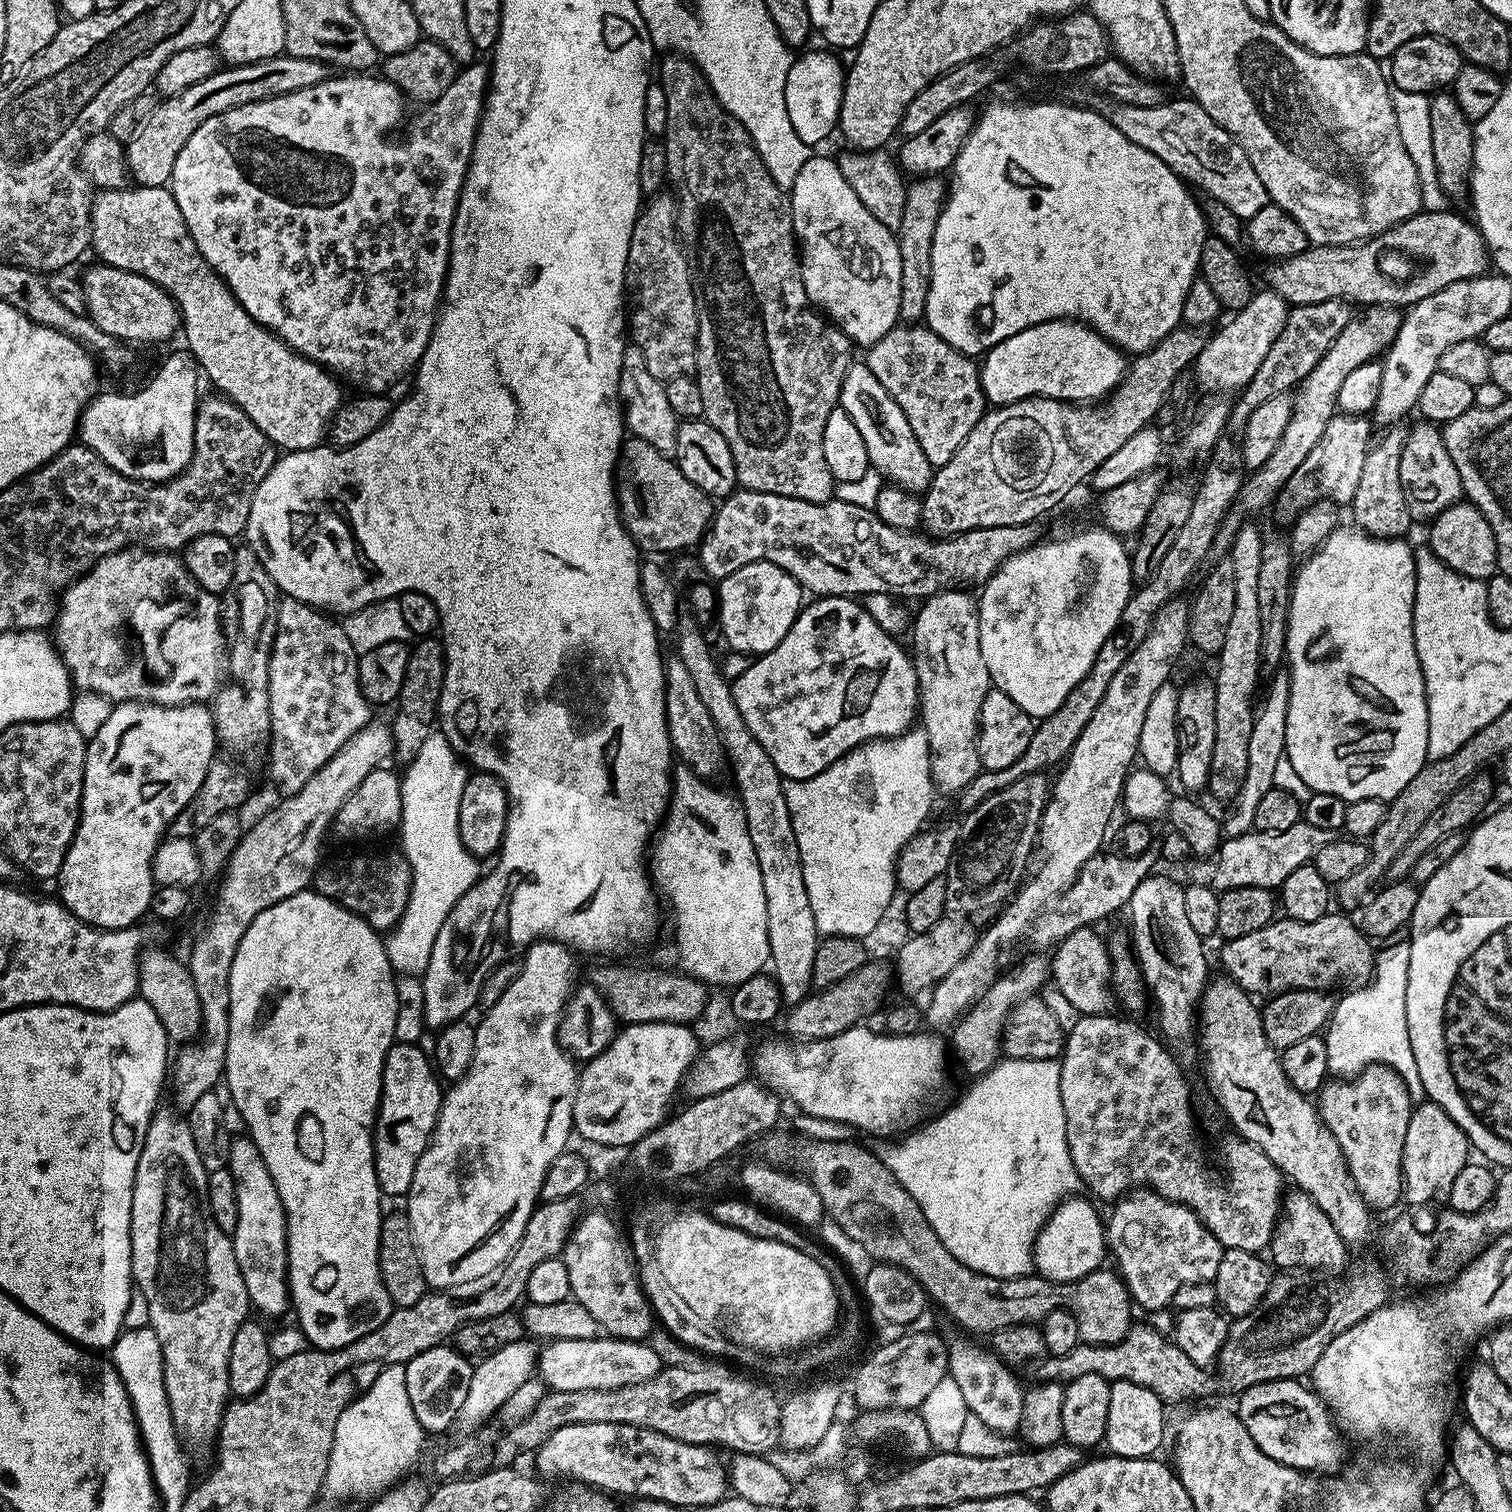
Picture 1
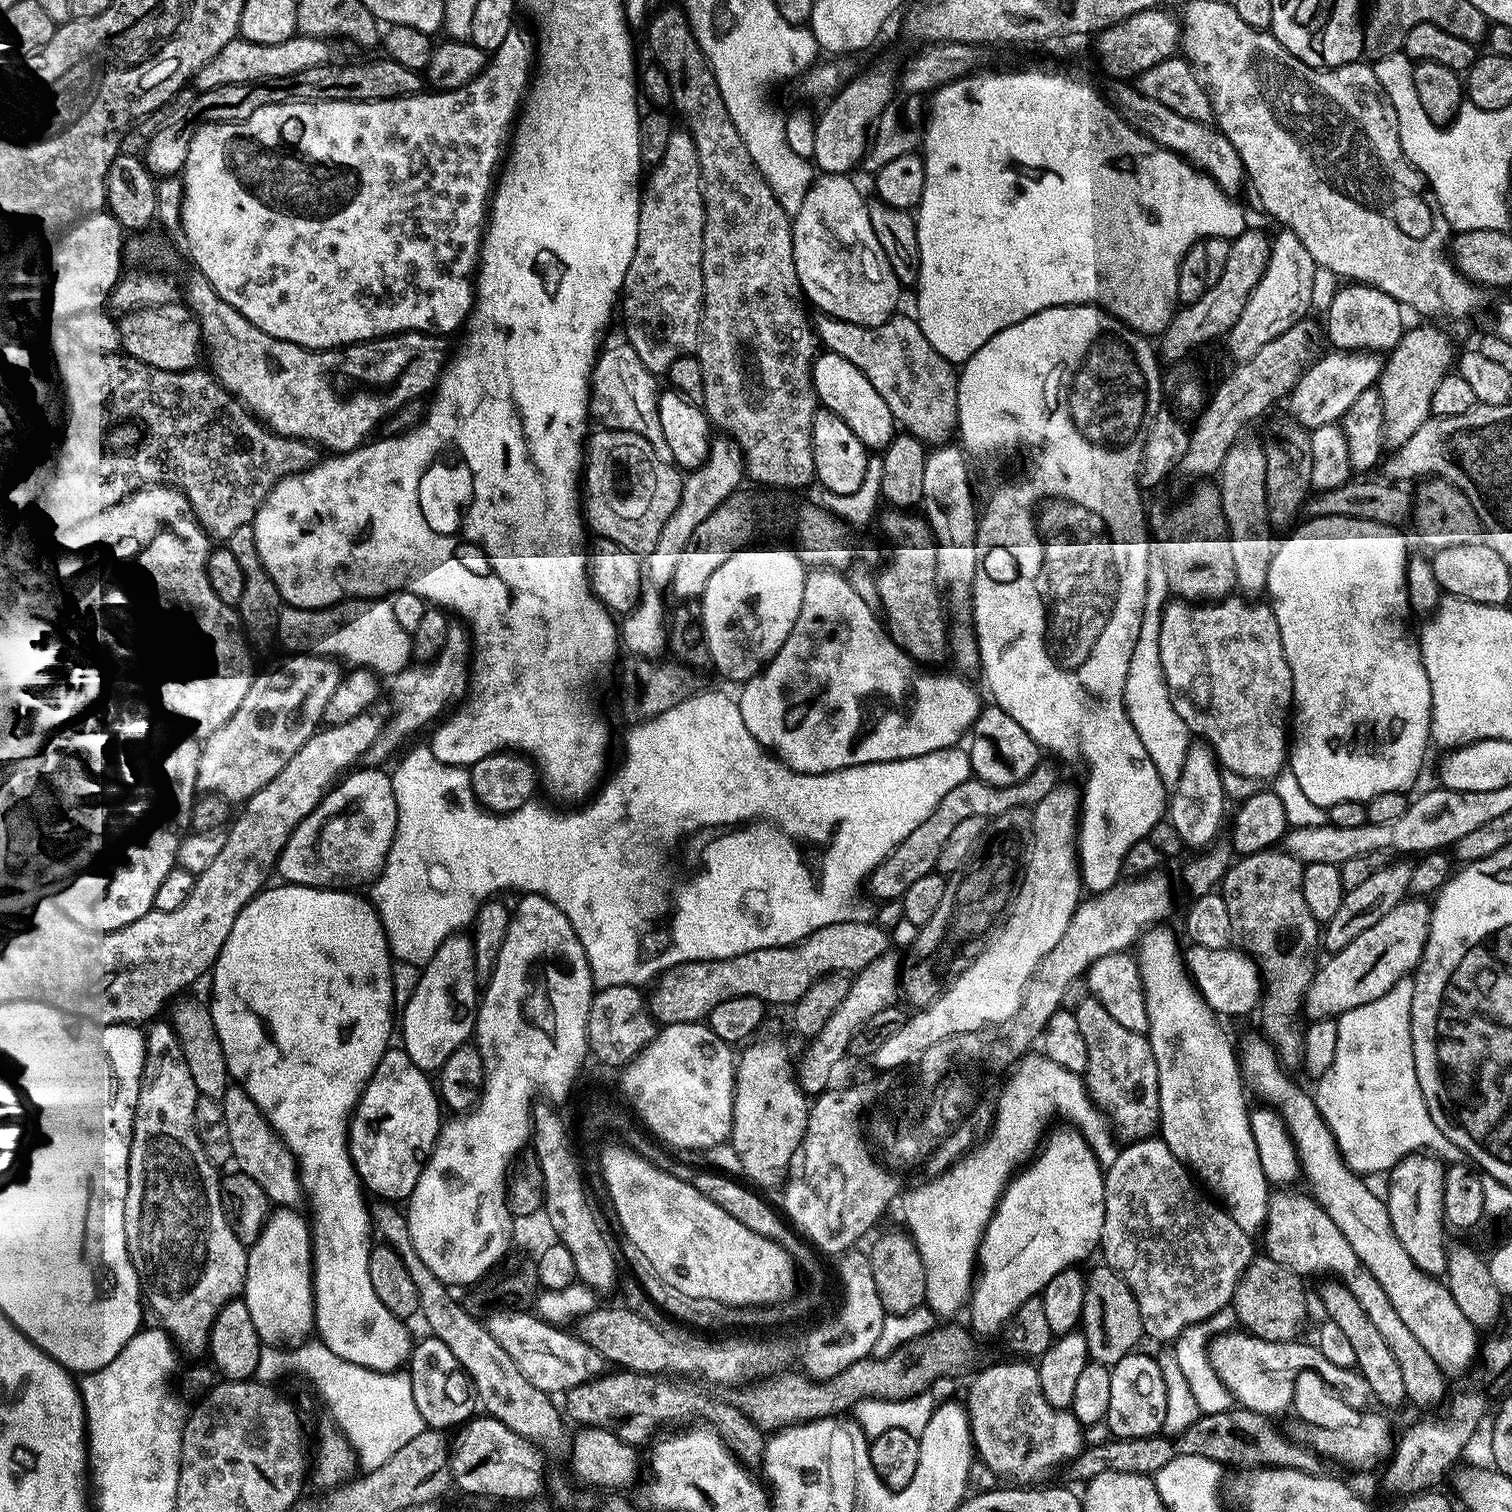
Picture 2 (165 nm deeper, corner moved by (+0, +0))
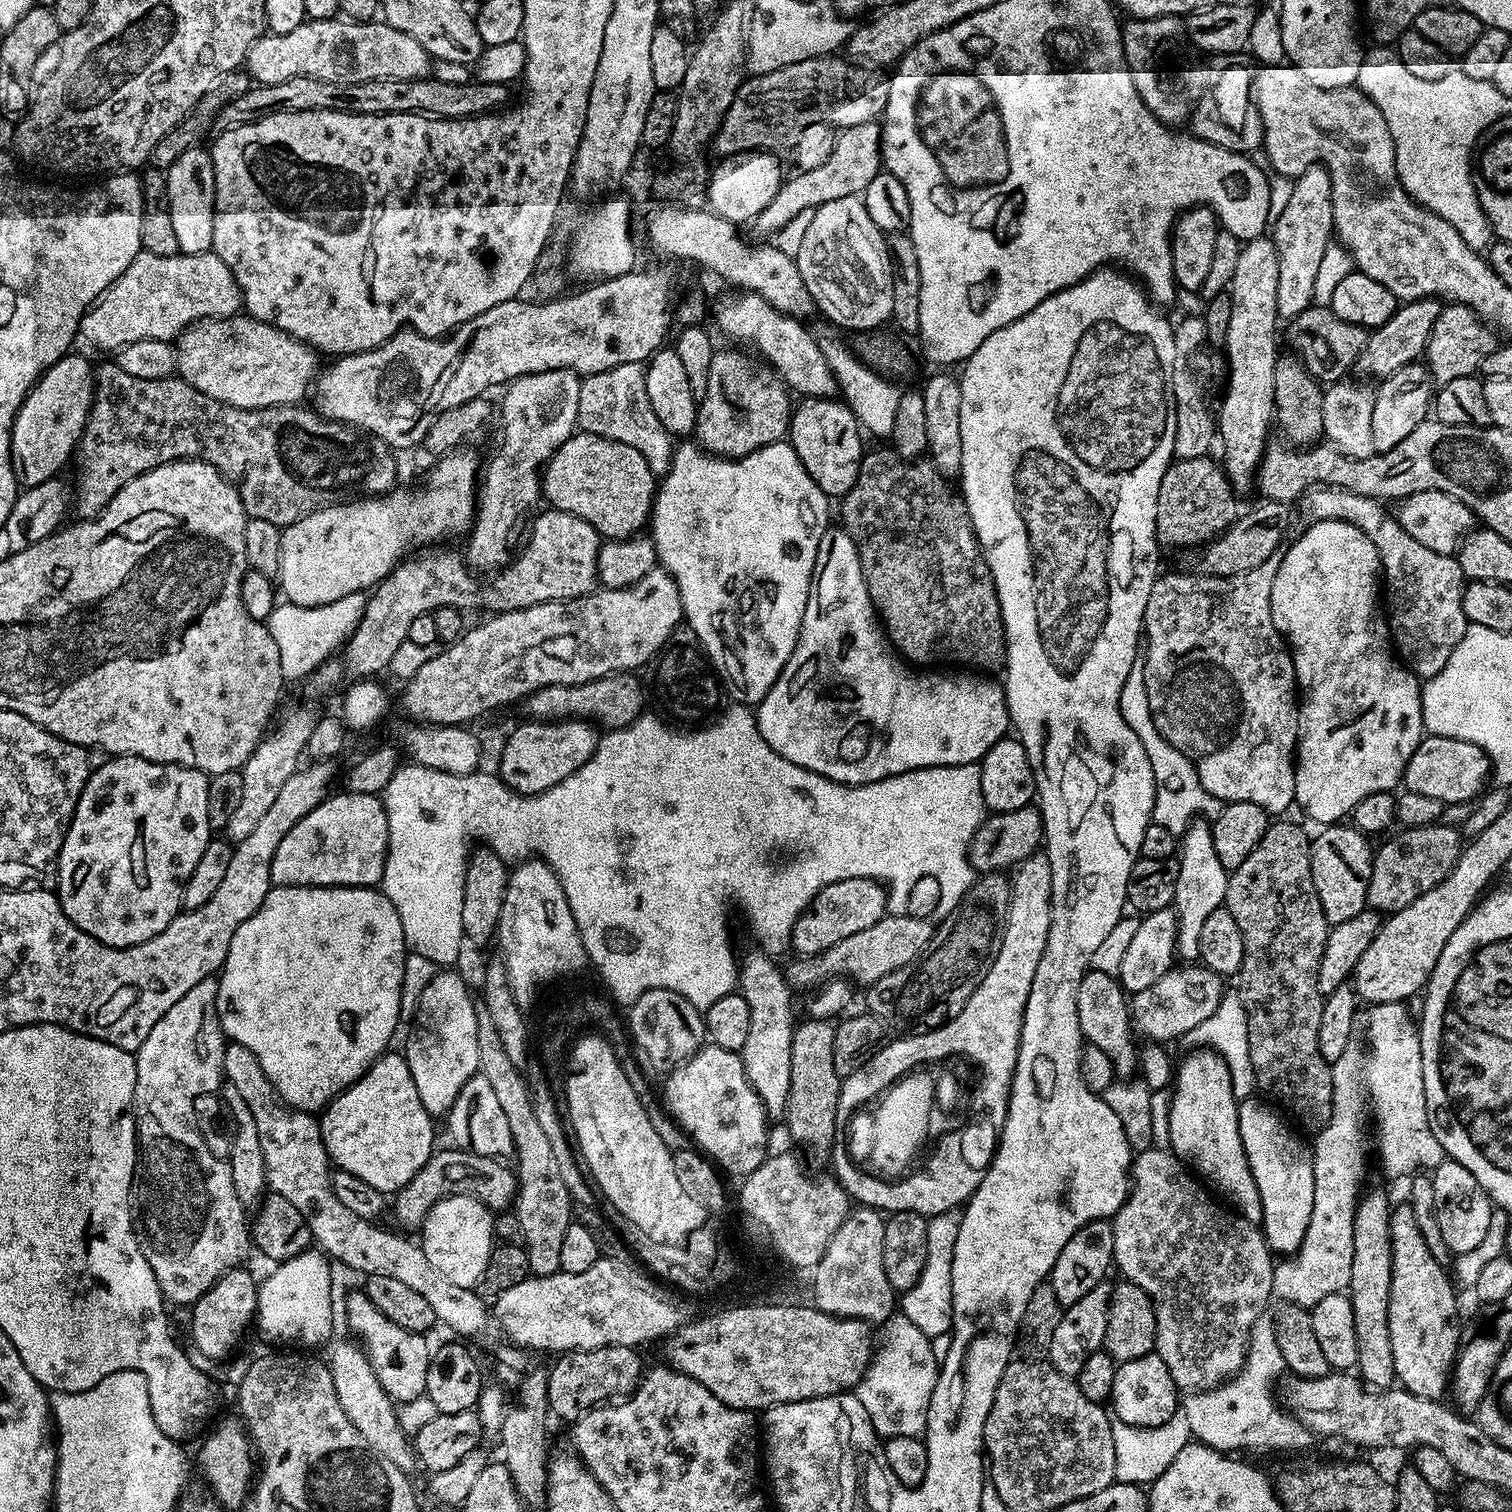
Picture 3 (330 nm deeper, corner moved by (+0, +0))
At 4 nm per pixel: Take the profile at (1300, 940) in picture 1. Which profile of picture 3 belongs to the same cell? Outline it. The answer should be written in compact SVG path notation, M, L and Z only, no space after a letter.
M1173 966L1169 972L1162 974L1162 978L1158 978L1158 982L1154 982L1154 986L1131 997L1130 1021L1133 1033L1137 1037L1146 1036L1142 1038L1152 1042L1167 1042L1166 1040L1176 1040L1179 1036L1180 1039L1187 1037L1188 1032L1194 1030L1194 1026L1202 1026L1202 1022L1206 1022L1206 1018L1210 1018L1210 1014L1218 1010L1220 999L1226 991L1224 984L1225 981L1221 977L1203 966Z

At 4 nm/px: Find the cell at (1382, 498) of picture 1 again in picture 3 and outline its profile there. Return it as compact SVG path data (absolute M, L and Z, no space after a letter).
M1445 303L1438 314L1438 322L1434 322L1434 330L1430 330L1430 338L1426 349L1426 367L1433 381L1437 385L1450 382L1459 376L1474 376L1480 372L1482 362L1486 362L1495 348L1498 347L1497 333L1489 325L1485 324L1474 310L1470 310L1466 304Z

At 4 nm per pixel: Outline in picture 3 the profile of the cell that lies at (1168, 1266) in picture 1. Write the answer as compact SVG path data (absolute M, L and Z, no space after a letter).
M1155 1146L1147 1148L1144 1152L1136 1152L1132 1161L1132 1171L1130 1173L1130 1191L1124 1205L1116 1211L1115 1216L1111 1217L1110 1223L1112 1225L1112 1234L1114 1236L1114 1254L1112 1255L1114 1261L1115 1271L1120 1271L1119 1274L1123 1279L1128 1280L1132 1284L1142 1286L1142 1290L1146 1290L1146 1294L1152 1300L1154 1305L1154 1314L1156 1315L1156 1346L1154 1349L1155 1355L1162 1358L1162 1362L1166 1362L1166 1370L1170 1370L1170 1378L1174 1378L1177 1389L1183 1390L1185 1393L1191 1394L1193 1392L1205 1392L1207 1388L1216 1388L1219 1384L1224 1383L1226 1380L1231 1380L1233 1376L1239 1372L1241 1366L1244 1364L1244 1359L1248 1353L1248 1336L1252 1333L1252 1327L1254 1322L1259 1316L1265 1315L1266 1309L1264 1308L1268 1304L1268 1299L1273 1299L1274 1293L1272 1291L1272 1273L1274 1271L1274 1253L1268 1246L1268 1241L1264 1238L1264 1233L1257 1225L1251 1224L1248 1220L1245 1220L1243 1216L1237 1214L1235 1211L1229 1210L1223 1203L1215 1204L1214 1201L1208 1197L1209 1189L1205 1187L1203 1183L1189 1169L1186 1167L1183 1160L1179 1160L1176 1157L1175 1152L1168 1148L1157 1148Z

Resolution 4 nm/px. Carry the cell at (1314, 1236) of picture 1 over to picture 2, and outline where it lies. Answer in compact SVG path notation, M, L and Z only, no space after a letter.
M1328 1278L1323 1281L1320 1288L1320 1304L1324 1307L1327 1319L1350 1341L1350 1350L1354 1350L1355 1369L1362 1378L1366 1378L1368 1391L1371 1399L1376 1400L1384 1408L1405 1407L1408 1395L1406 1385L1402 1383L1402 1369L1398 1367L1398 1362L1394 1362L1394 1354L1390 1354L1390 1346L1378 1334L1378 1330L1370 1323L1370 1318L1366 1318L1366 1312L1362 1306L1358 1306L1358 1300L1354 1294L1344 1284L1335 1279Z

